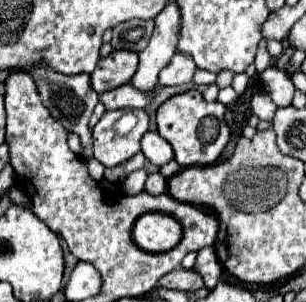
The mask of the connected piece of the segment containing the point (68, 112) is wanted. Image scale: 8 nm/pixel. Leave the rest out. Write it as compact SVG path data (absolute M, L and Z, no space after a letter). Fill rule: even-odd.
M35 67L31 71L27 71L35 83L37 83L37 89L39 89L39 95L43 99L43 105L51 111L51 115L63 123L63 127L71 133L77 133L79 139L81 139L81 147L83 147L83 157L85 159L93 159L93 153L91 153L91 127L89 127L89 117L97 105L97 93L91 89L91 81L89 81L89 75L83 73L83 75L63 75L63 73L57 73L49 67Z

